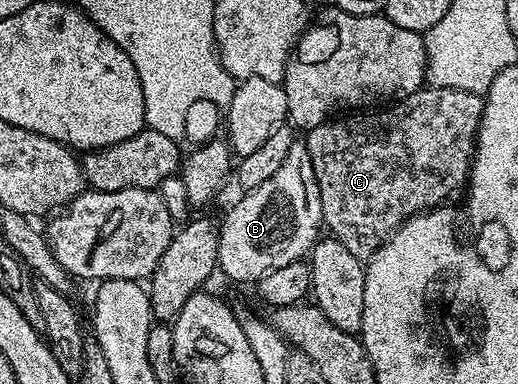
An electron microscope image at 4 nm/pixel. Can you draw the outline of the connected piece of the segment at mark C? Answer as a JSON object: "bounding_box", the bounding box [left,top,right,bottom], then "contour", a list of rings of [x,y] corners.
{"bounding_box":[304,85,483,260],"contour":[[[433,85],[423,86],[421,91],[412,93],[408,97],[397,100],[389,109],[382,109],[379,115],[366,115],[370,113],[350,113],[347,119],[334,117],[311,131],[305,132],[304,142],[308,153],[312,157],[312,169],[316,169],[316,185],[320,185],[320,205],[322,206],[322,222],[325,230],[333,238],[340,240],[357,259],[365,260],[374,254],[387,239],[393,235],[397,227],[402,226],[411,215],[417,215],[419,211],[433,209],[445,204],[454,194],[465,188],[470,177],[470,165],[476,150],[476,136],[478,126],[482,120],[483,96],[476,93],[468,93],[464,89],[444,89]]]}

